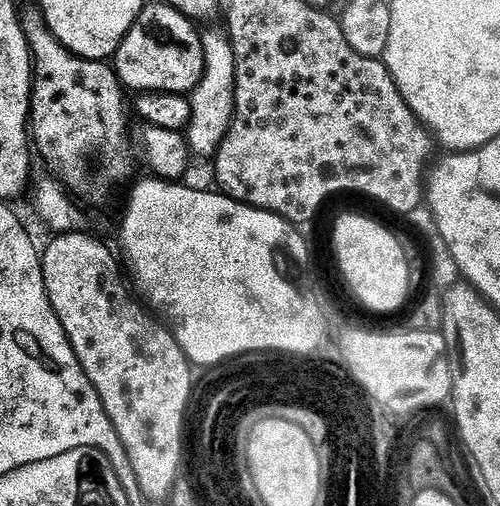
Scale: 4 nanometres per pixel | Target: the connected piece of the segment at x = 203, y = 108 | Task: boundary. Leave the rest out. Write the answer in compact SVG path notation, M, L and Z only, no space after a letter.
M218 34L203 35L202 50L205 52L205 70L198 82L197 88L192 91L190 103L192 104L192 120L186 129L186 137L189 147L198 157L213 157L217 153L219 144L223 142L224 136L229 132L234 119L235 106L235 54L227 37Z

